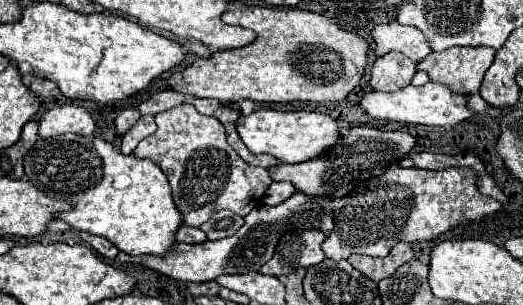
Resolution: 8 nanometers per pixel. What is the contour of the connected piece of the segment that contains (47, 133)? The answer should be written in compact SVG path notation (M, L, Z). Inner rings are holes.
M61 105L43 113L39 121L41 137L59 137L65 133L91 135L95 131L95 121L91 115L77 105Z

